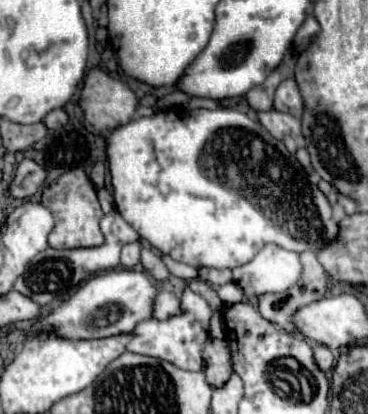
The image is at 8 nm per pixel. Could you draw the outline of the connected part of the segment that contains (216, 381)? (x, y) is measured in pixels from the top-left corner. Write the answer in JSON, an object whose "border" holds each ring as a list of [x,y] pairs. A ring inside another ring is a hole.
{"border":[[[209,337],[203,347],[203,361],[205,361],[205,377],[211,387],[223,387],[231,377],[231,357],[229,347],[223,339]]]}

